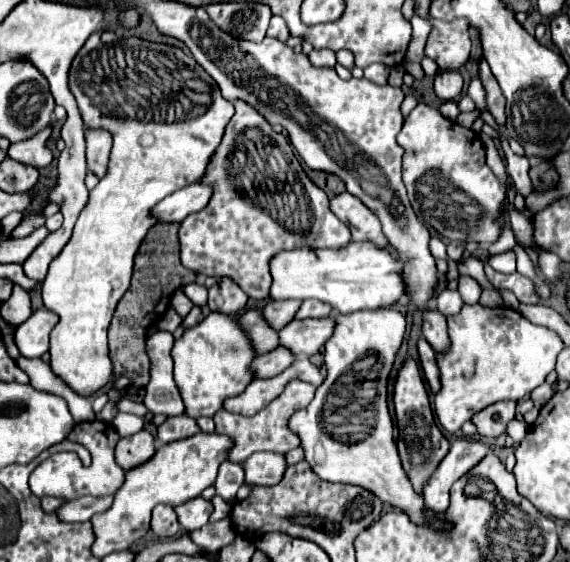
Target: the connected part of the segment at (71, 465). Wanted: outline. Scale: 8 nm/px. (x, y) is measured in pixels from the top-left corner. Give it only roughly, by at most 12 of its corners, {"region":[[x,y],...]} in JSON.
{"region":[[104,421],[78,423],[70,437],[92,465],[56,453],[30,475],[36,497],[116,493],[126,471],[120,439]]}

